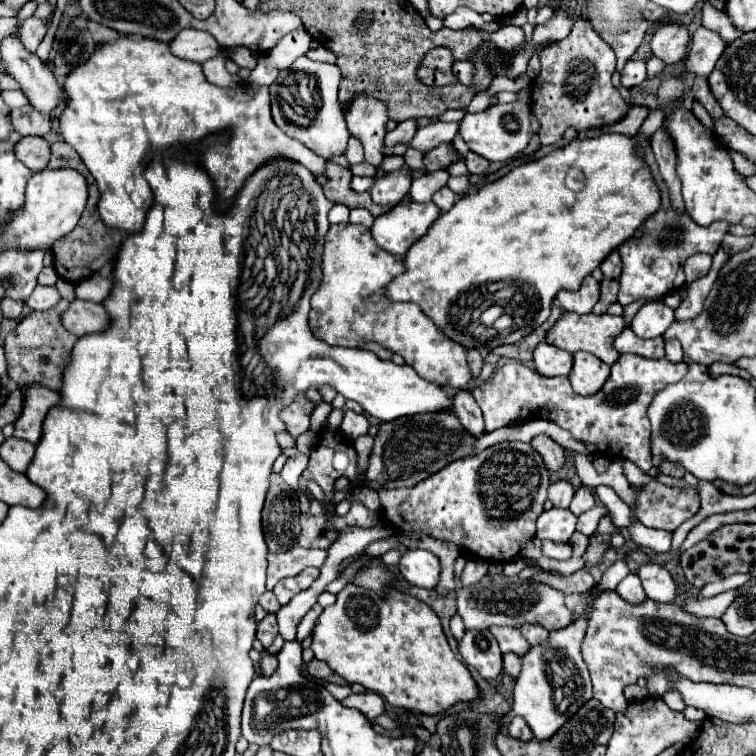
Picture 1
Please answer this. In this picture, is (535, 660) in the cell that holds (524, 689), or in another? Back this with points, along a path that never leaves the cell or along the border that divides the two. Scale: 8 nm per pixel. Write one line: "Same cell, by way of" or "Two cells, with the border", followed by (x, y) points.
Same cell, by way of (531, 674)

